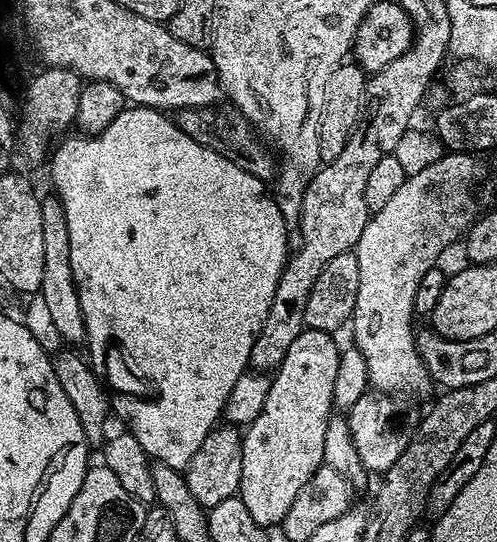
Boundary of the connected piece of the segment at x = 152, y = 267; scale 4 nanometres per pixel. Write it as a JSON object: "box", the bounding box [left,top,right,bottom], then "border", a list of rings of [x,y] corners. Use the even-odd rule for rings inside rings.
{"box":[49,104,289,472],"border":[[[131,104],[121,111],[113,124],[109,124],[109,128],[98,134],[79,137],[83,138],[64,137],[64,142],[60,141],[54,147],[49,163],[51,162],[51,182],[56,190],[54,193],[63,204],[65,224],[69,228],[69,264],[81,304],[81,316],[85,320],[85,346],[91,349],[91,369],[96,372],[104,369],[106,352],[114,344],[122,351],[127,362],[151,386],[155,385],[155,398],[148,402],[148,398],[143,396],[130,399],[131,415],[127,418],[126,429],[135,437],[137,444],[145,448],[148,458],[169,464],[169,468],[183,472],[186,471],[189,460],[193,460],[193,452],[201,448],[201,440],[205,440],[205,436],[209,436],[209,432],[223,418],[225,400],[229,400],[233,384],[237,384],[237,380],[248,373],[253,344],[257,344],[261,324],[265,324],[265,316],[269,316],[269,304],[273,304],[277,280],[281,280],[281,272],[289,257],[289,227],[281,216],[279,203],[275,201],[272,191],[263,187],[266,186],[264,179],[245,172],[245,168],[237,168],[237,164],[233,164],[233,160],[225,160],[225,156],[217,156],[213,148],[205,148],[205,144],[189,140],[189,136],[185,136],[185,132],[181,132],[181,128],[177,128],[162,110]]]}

